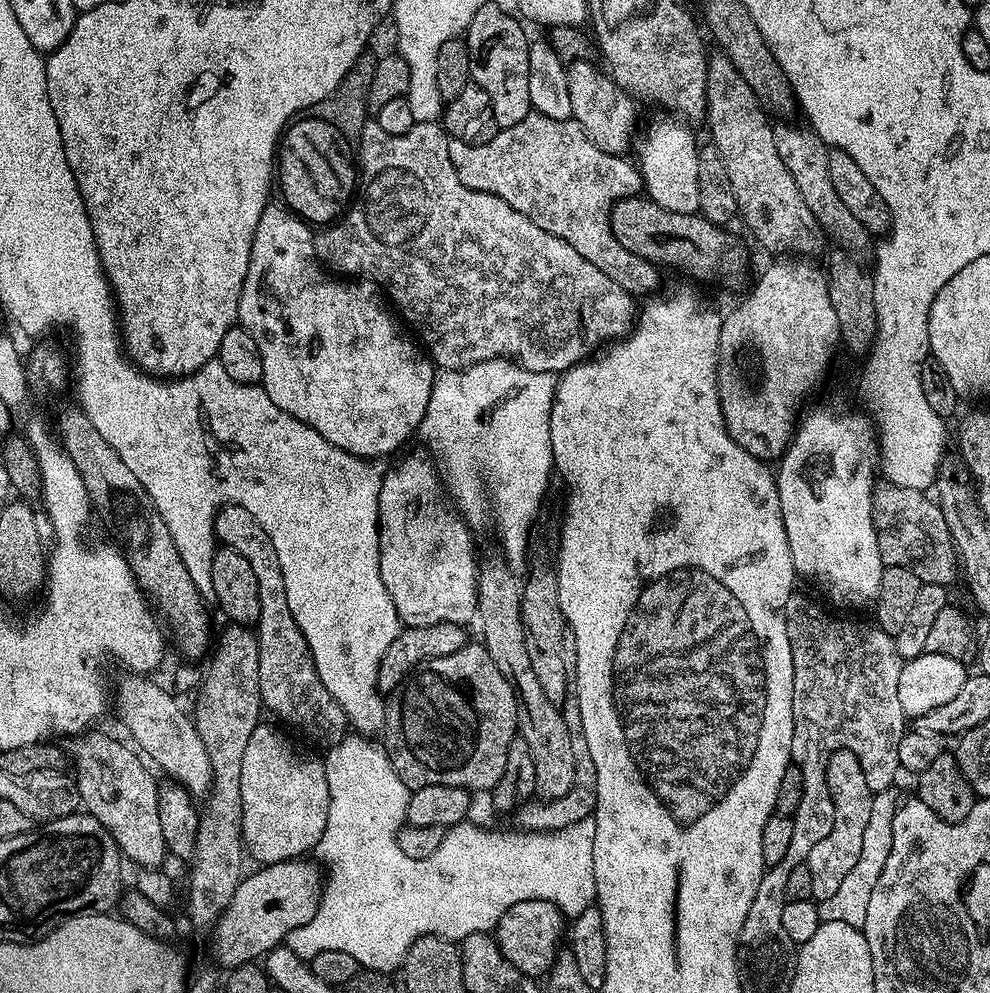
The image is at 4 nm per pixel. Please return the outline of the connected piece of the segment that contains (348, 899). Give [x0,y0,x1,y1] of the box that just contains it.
[286,735,596,974]

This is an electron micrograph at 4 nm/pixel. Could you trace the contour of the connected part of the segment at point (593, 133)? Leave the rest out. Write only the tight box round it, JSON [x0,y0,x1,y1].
[566,59,636,156]

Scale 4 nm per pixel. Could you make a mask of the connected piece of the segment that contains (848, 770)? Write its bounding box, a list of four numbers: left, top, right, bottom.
[806,748,874,902]

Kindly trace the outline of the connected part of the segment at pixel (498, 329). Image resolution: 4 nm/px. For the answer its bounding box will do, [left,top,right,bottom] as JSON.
[314,122,634,374]

